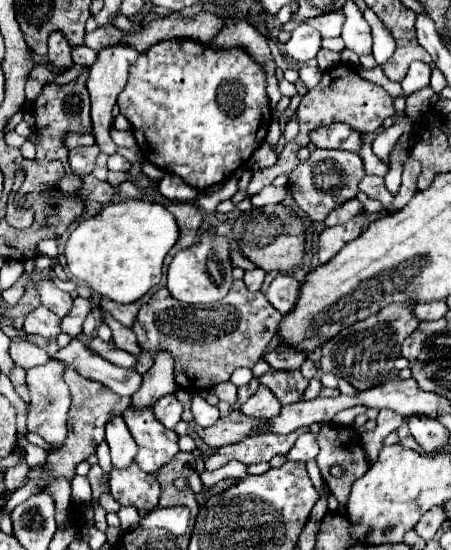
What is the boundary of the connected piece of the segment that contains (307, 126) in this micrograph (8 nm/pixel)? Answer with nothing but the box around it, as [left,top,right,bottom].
[248,63,396,195]

